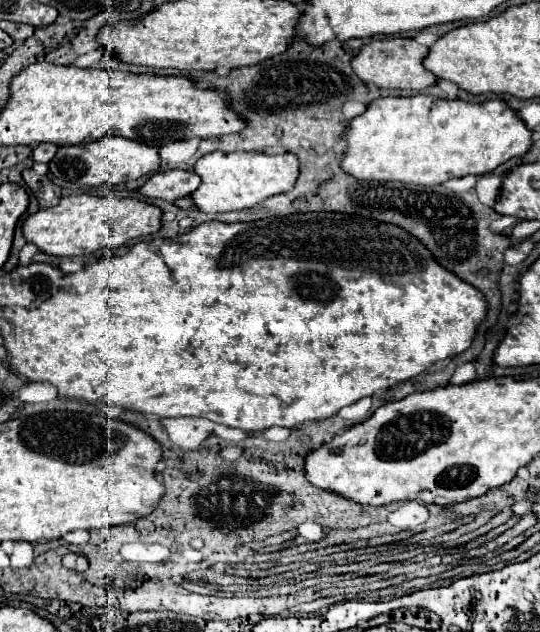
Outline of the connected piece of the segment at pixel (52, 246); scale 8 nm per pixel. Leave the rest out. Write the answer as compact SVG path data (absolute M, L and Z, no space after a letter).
M71 195L61 197L55 207L39 209L21 225L27 243L33 243L39 251L59 257L87 255L97 249L117 249L125 241L145 237L161 227L161 211L155 205L147 205L135 199L115 199L113 195Z

